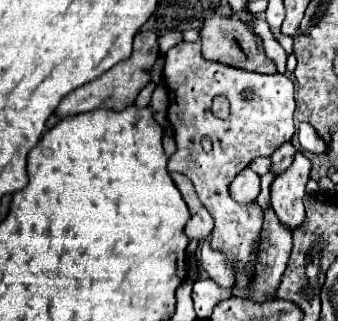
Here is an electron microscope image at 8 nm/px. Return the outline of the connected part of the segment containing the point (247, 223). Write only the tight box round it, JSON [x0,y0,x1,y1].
[164,43,294,283]

